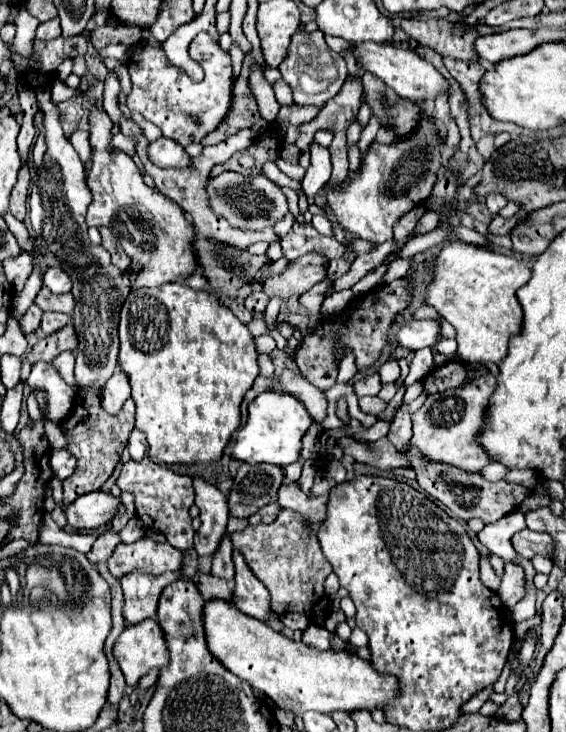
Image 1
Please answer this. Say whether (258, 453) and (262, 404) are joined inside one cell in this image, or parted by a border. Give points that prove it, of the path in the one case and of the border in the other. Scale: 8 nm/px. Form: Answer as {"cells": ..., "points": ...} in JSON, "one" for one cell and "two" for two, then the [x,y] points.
{"cells":"one","points":[[258,441]]}

